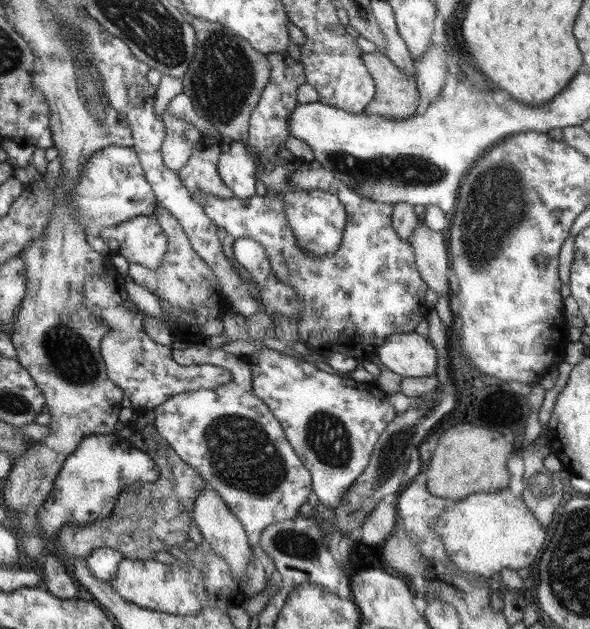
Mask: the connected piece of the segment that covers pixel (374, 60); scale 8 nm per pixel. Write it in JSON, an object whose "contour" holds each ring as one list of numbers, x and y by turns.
{"contour":[[379,52,362,53,363,63,371,74,376,87,376,94,364,108,363,115,386,117,392,120,406,120,418,112,420,92,416,86,416,75,406,75,402,70,392,64,392,61]]}

